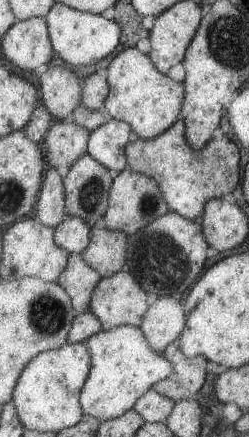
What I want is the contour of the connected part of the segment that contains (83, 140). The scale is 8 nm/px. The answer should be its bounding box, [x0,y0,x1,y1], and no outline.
[45,119,90,167]

